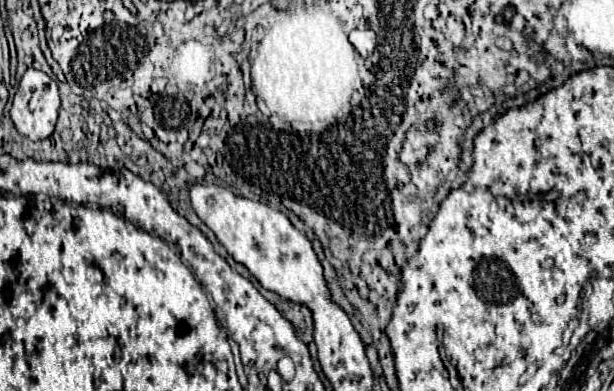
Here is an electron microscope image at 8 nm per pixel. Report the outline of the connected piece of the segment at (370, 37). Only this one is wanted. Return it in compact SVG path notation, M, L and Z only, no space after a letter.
M361 31L361 33L351 33L351 43L355 45L355 49L361 53L361 55L371 55L371 51L375 49L377 41L375 41L375 35L369 33L369 31Z

